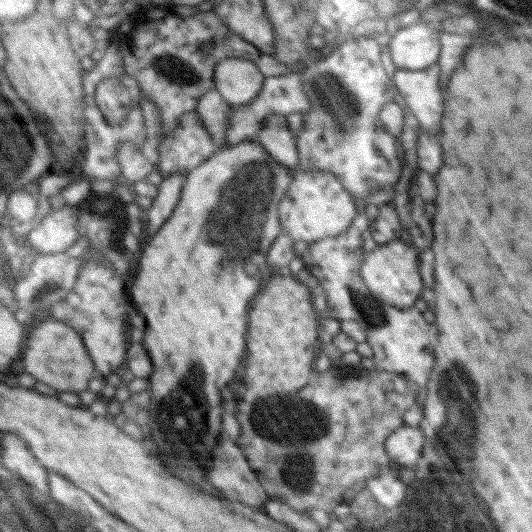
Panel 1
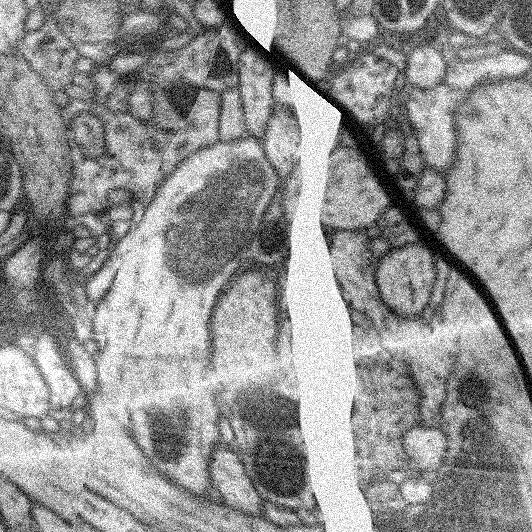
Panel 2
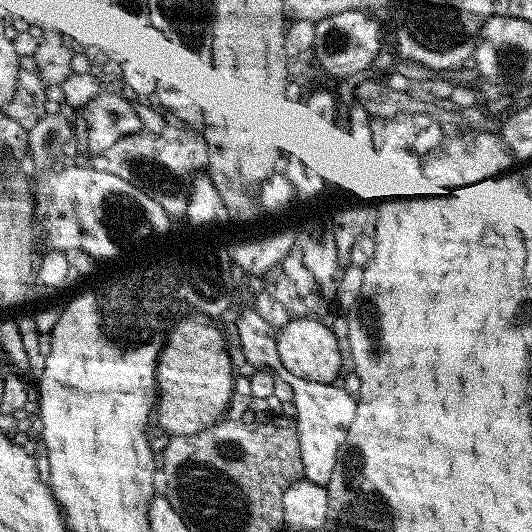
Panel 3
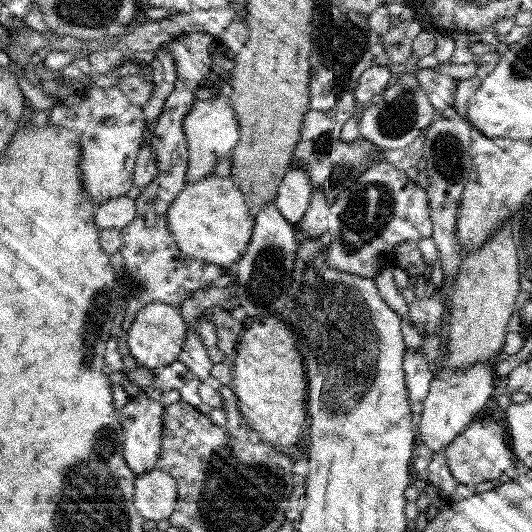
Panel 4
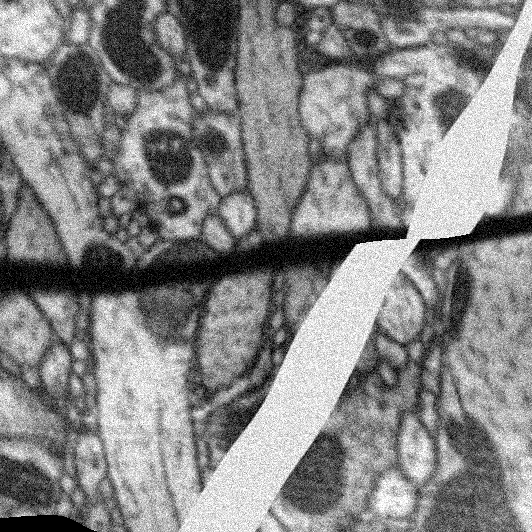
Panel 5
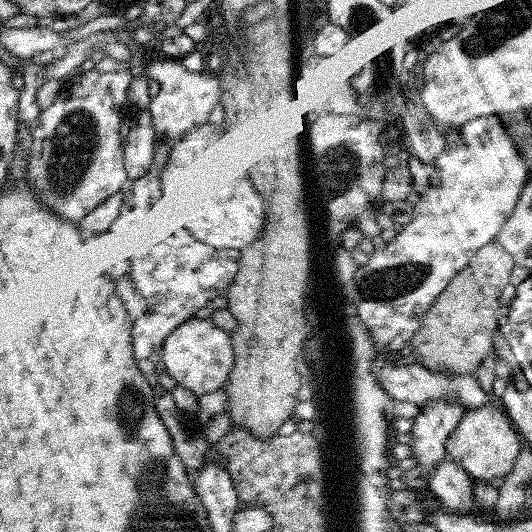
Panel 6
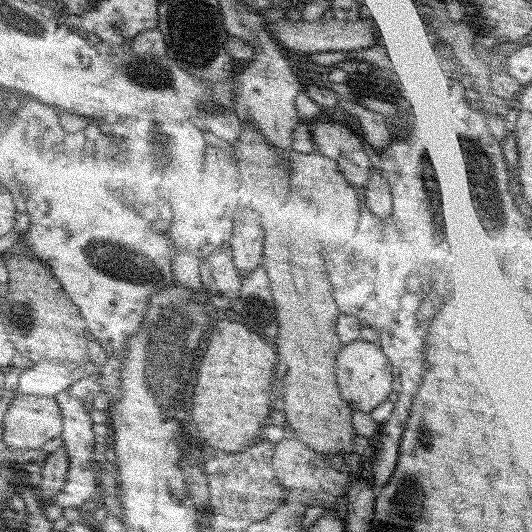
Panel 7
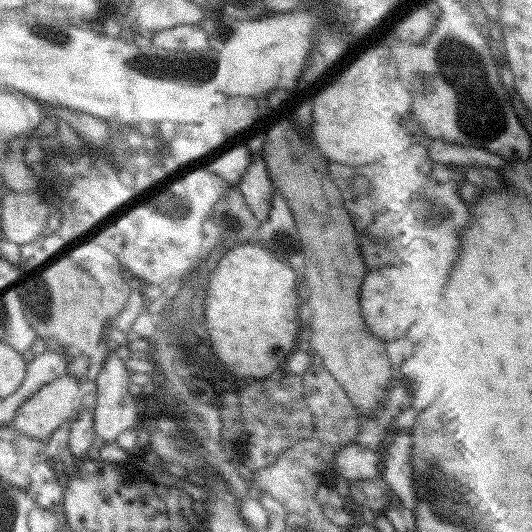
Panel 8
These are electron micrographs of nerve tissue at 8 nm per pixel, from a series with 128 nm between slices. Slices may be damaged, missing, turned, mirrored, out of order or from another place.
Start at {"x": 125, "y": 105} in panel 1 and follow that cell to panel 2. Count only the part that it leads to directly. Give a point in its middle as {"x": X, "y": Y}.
{"x": 88, "y": 130}

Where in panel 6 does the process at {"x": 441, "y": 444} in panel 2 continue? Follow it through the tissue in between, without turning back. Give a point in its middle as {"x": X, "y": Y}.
{"x": 250, "y": 524}

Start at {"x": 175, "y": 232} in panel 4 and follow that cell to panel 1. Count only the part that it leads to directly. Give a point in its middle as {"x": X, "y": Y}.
{"x": 319, "y": 208}

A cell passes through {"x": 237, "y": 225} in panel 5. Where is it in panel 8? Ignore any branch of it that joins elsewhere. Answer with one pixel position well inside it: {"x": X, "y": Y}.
{"x": 257, "y": 186}

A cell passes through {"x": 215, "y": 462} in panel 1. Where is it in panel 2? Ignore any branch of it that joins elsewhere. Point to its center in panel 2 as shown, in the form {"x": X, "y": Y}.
{"x": 228, "y": 474}

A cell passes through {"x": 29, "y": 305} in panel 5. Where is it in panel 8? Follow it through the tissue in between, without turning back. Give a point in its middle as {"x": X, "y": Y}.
{"x": 53, "y": 405}

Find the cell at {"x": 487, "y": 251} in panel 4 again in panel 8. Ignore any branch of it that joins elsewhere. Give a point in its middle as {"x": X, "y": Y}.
{"x": 60, "y": 301}

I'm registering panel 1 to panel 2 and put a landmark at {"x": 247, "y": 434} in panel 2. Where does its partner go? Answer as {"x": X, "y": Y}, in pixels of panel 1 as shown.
{"x": 263, "y": 441}

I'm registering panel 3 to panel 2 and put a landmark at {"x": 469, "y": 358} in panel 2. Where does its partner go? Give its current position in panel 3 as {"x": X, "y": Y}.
{"x": 368, "y": 420}

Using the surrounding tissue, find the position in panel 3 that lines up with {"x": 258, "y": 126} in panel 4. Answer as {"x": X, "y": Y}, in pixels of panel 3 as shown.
{"x": 252, "y": 183}

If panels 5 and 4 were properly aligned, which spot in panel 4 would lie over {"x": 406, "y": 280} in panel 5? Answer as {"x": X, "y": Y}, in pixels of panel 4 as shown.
{"x": 148, "y": 318}

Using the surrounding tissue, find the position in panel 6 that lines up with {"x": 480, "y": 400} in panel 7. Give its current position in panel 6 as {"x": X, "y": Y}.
{"x": 57, "y": 391}

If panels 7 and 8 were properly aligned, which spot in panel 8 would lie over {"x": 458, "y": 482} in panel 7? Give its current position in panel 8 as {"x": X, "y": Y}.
{"x": 486, "y": 370}

